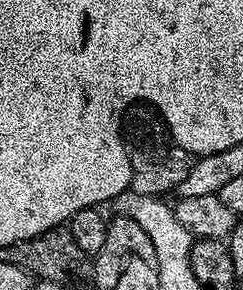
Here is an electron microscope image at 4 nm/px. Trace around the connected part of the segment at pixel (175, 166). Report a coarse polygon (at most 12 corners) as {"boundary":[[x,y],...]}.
{"boundary":[[153,109],[125,131],[130,189],[166,196],[188,176],[192,155]]}

